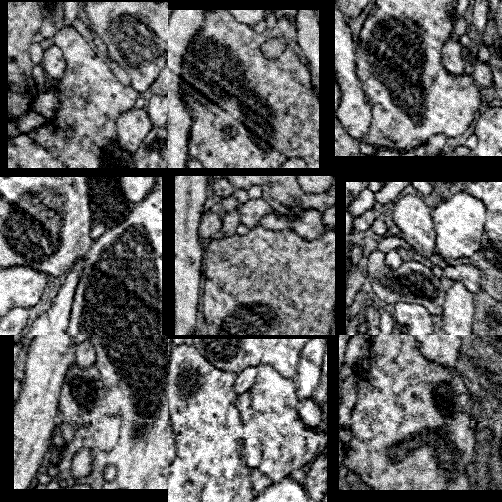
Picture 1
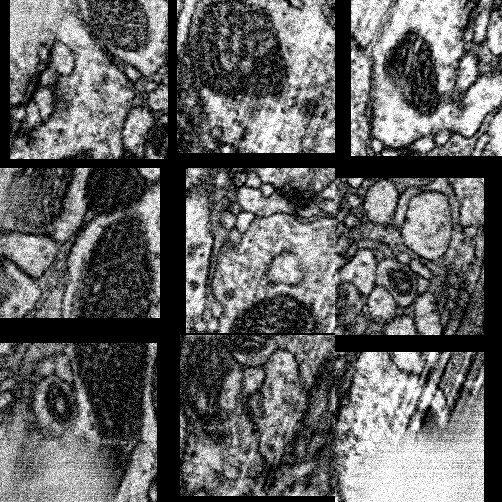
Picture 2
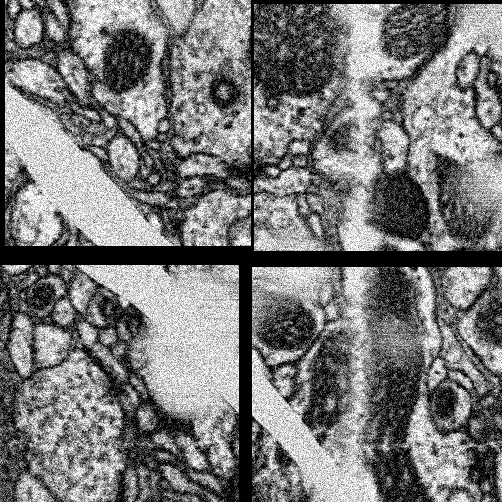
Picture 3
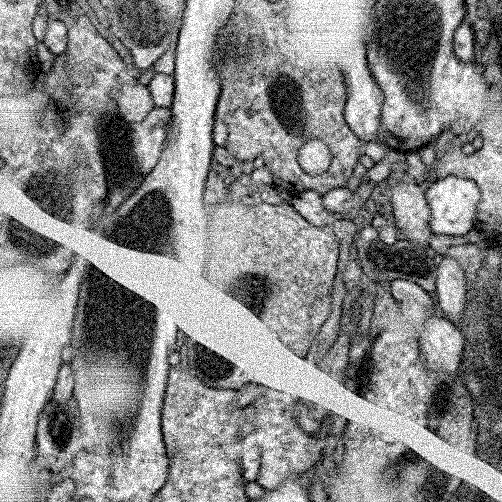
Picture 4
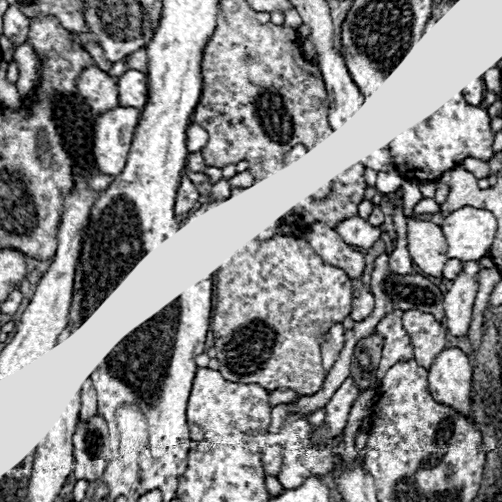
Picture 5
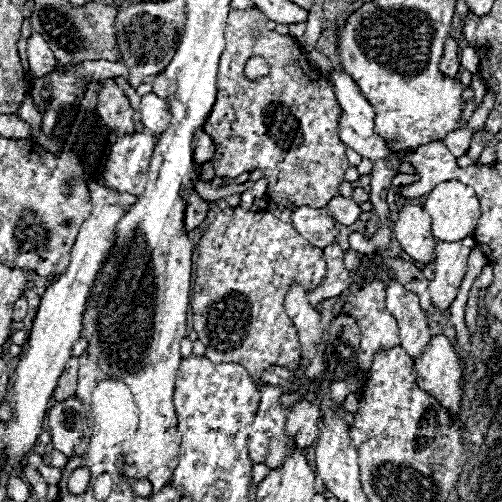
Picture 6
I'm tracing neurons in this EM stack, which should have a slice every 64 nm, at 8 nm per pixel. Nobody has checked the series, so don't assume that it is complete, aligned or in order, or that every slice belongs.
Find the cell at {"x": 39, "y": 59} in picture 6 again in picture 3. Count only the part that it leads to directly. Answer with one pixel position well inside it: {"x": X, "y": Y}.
{"x": 468, "y": 72}

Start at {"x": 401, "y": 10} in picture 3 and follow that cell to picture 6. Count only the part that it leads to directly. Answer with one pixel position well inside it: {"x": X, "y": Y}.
{"x": 150, "y": 33}

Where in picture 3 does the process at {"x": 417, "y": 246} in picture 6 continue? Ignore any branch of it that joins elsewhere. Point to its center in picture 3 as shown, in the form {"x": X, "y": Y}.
{"x": 124, "y": 162}

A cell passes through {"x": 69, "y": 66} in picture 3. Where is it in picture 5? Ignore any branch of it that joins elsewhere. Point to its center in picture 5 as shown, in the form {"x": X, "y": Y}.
{"x": 473, "y": 92}

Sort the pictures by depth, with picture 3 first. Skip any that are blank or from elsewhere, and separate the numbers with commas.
3, 2, 1, 4, 5, 6

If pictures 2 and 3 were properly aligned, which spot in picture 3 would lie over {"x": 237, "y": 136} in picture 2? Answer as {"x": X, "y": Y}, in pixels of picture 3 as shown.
{"x": 294, "y": 131}

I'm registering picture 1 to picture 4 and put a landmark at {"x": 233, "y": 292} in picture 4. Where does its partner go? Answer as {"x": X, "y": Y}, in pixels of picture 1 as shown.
{"x": 228, "y": 322}

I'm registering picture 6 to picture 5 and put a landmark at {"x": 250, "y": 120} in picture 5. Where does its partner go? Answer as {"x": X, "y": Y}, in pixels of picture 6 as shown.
{"x": 258, "y": 129}

